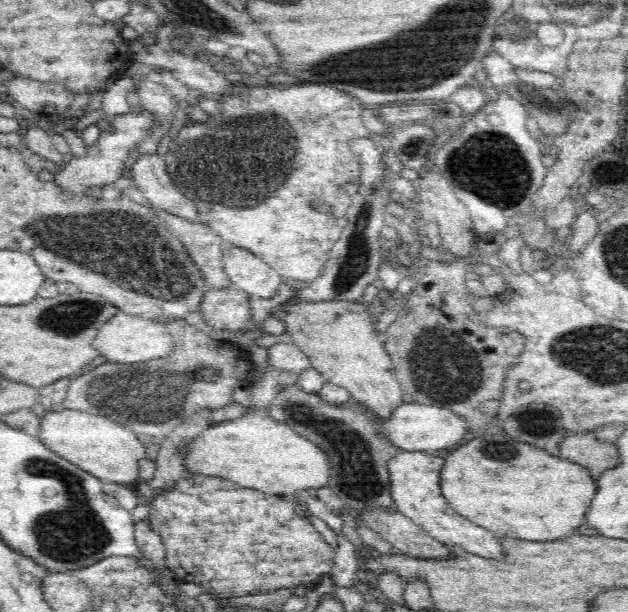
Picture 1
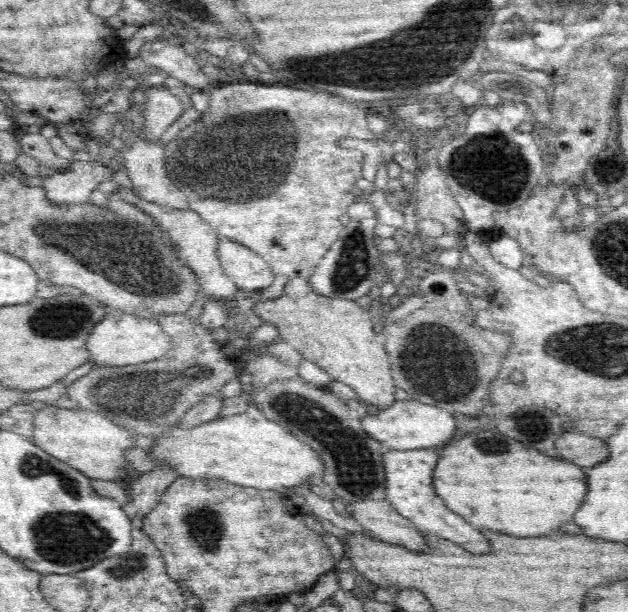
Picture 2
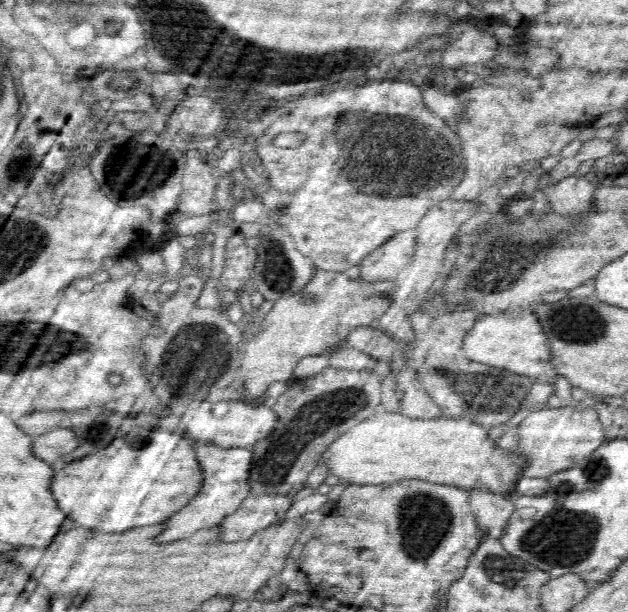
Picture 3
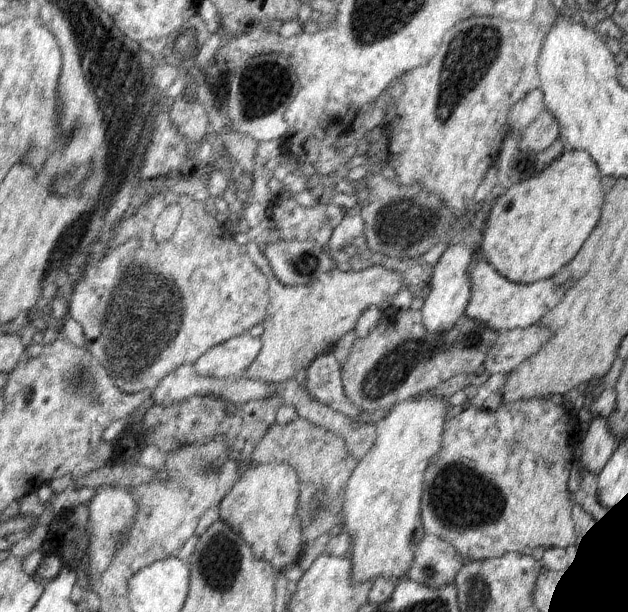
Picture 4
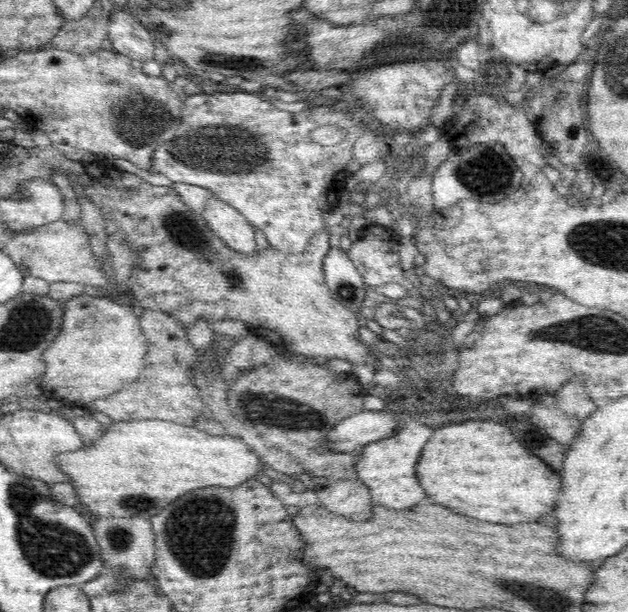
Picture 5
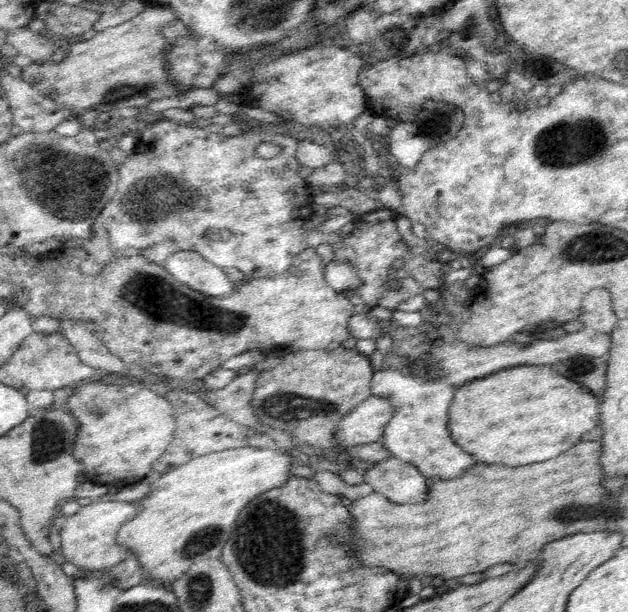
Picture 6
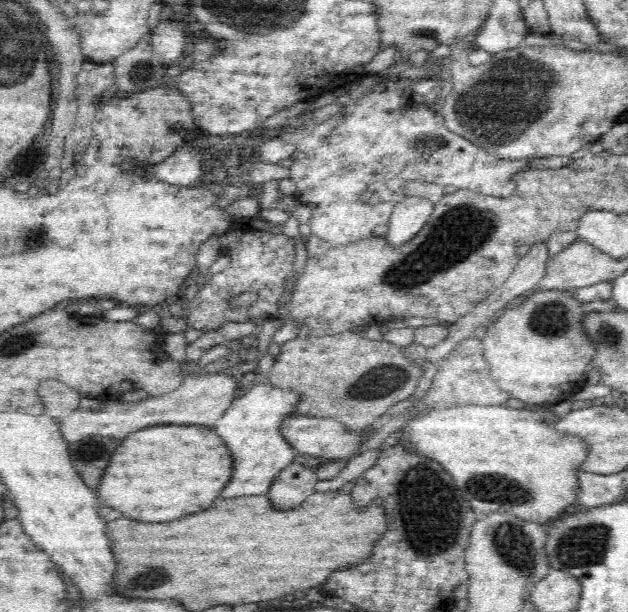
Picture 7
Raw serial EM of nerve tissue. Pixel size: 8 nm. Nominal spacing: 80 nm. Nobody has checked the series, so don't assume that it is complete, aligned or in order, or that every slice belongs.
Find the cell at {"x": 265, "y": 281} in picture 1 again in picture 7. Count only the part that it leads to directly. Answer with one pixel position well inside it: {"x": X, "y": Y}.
{"x": 410, "y": 214}

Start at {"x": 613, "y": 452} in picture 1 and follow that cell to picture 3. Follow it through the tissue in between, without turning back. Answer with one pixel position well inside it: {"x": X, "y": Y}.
{"x": 60, "y": 441}

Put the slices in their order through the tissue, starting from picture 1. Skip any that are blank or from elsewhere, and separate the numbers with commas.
1, 2, 3, 4, 5, 6, 7

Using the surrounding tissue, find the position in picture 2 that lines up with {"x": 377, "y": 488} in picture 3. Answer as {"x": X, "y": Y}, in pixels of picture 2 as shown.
{"x": 250, "y": 488}

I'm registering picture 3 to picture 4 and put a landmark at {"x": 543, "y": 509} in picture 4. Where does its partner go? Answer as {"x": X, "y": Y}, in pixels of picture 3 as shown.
{"x": 402, "y": 599}

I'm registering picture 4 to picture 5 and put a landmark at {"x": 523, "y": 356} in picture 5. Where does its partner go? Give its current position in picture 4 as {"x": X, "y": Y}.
{"x": 454, "y": 138}

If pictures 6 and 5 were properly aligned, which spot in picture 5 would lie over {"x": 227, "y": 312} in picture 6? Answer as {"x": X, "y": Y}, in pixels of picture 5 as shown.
{"x": 235, "y": 261}

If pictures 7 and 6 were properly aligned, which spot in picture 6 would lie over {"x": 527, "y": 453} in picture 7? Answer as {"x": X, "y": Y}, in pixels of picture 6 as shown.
{"x": 159, "y": 522}

